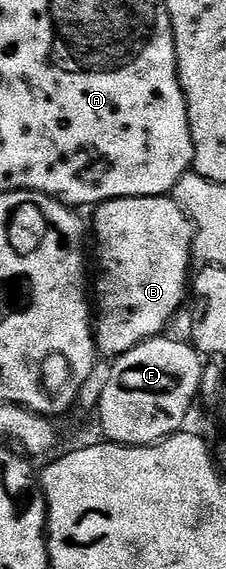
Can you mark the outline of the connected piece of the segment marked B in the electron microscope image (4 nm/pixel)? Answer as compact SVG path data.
M142 196L141 198L115 198L109 202L102 202L95 207L96 214L90 218L90 230L96 233L96 262L100 265L100 275L94 278L94 333L96 336L96 349L101 355L112 354L119 356L130 352L138 344L142 344L151 338L161 337L171 327L173 318L181 313L184 297L190 294L190 274L188 269L194 266L194 255L192 252L192 239L194 237L194 227L192 219L188 217L184 207L172 196Z

